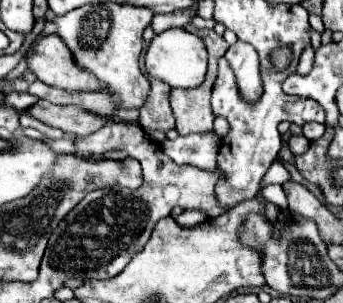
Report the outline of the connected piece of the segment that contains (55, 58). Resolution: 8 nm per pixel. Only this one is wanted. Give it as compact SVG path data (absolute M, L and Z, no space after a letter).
M40 34L26 56L28 70L48 86L64 90L94 90L102 88L90 72L80 70L56 34Z

